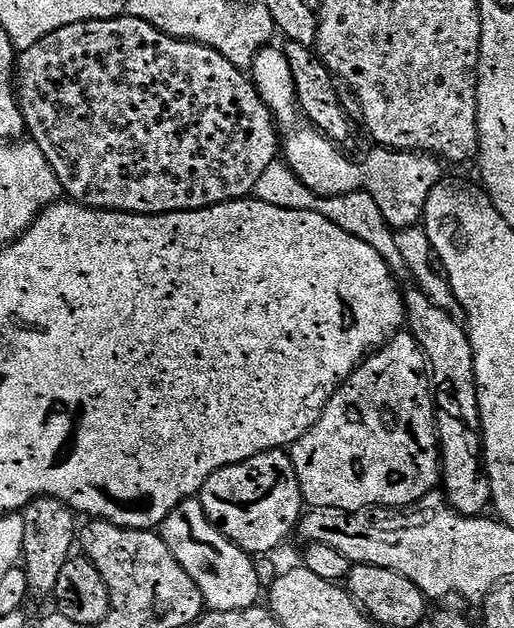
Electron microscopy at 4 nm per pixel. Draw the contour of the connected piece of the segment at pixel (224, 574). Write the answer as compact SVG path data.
M192 498L184 499L184 501L180 504L177 504L175 510L173 512L171 512L171 514L169 514L169 516L166 517L166 519L164 520L164 523L162 525L162 535L163 535L164 539L169 541L169 542L175 541L174 539L176 539L176 540L186 539L187 536L188 536L188 532L187 532L186 529L184 529L184 527L187 526L188 520L198 520L198 522L200 524L190 525L189 528L188 528L188 532L189 532L190 535L193 536L194 539L201 540L202 543L208 544L208 548L209 548L208 557L206 557L205 560L204 560L204 572L197 571L195 573L196 584L198 585L198 587L200 587L200 592L204 596L205 605L207 605L207 607L209 609L211 609L211 611L213 611L213 612L237 612L238 610L242 610L243 608L257 607L258 601L256 601L256 599L258 599L259 596L260 596L260 572L259 572L258 569L256 569L255 562L252 561L252 560L255 560L255 559L253 559L253 557L251 555L249 555L249 553L243 552L242 549L239 548L239 546L237 544L232 544L231 542L229 542L229 540L227 538L225 538L223 536L223 534L221 534L220 531L218 531L218 529L216 529L216 527L214 527L214 525L212 525L210 523L207 523L207 522L200 522L200 521L204 520L204 508L195 499L192 499Z

